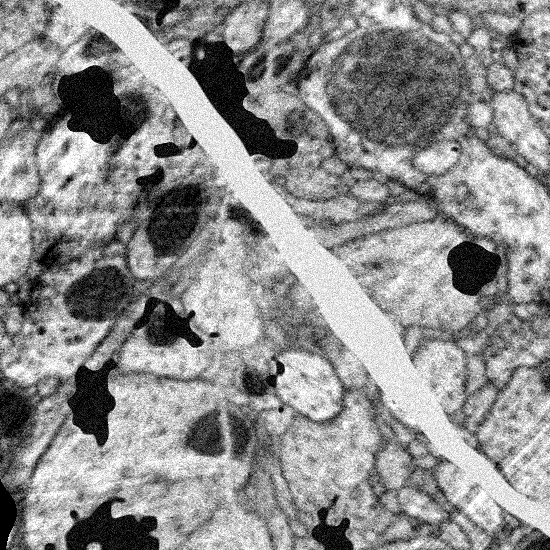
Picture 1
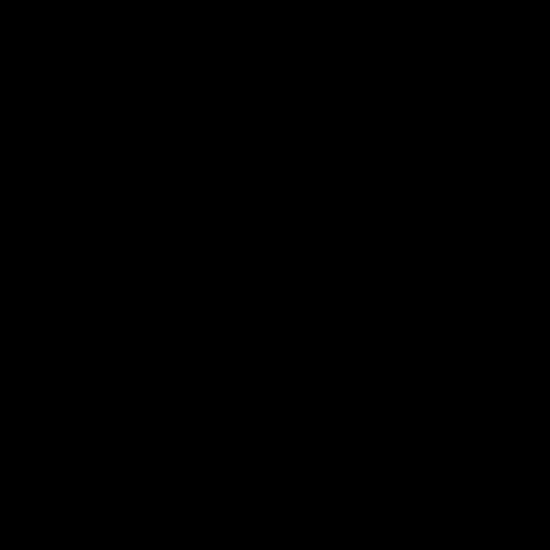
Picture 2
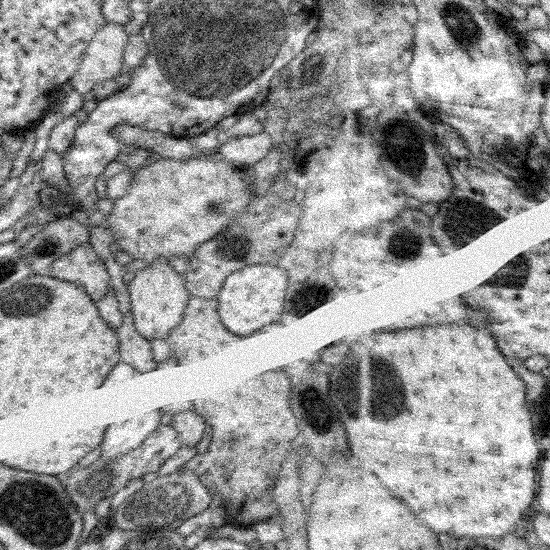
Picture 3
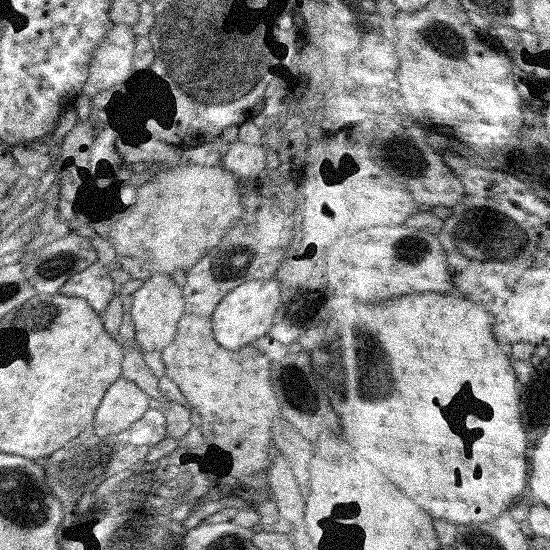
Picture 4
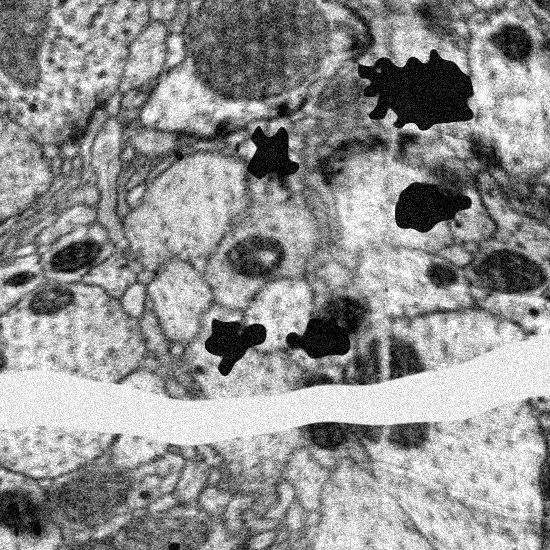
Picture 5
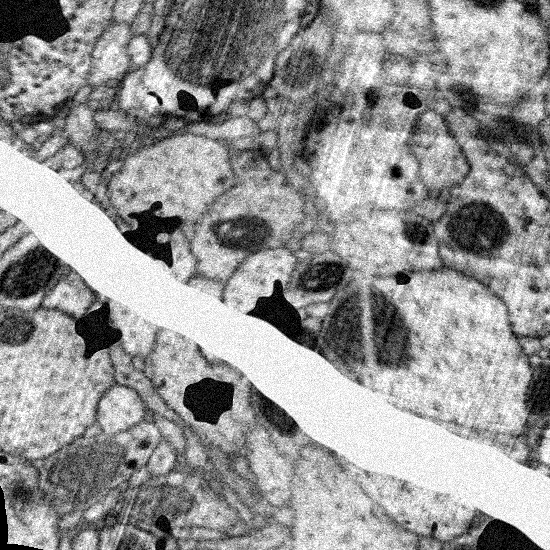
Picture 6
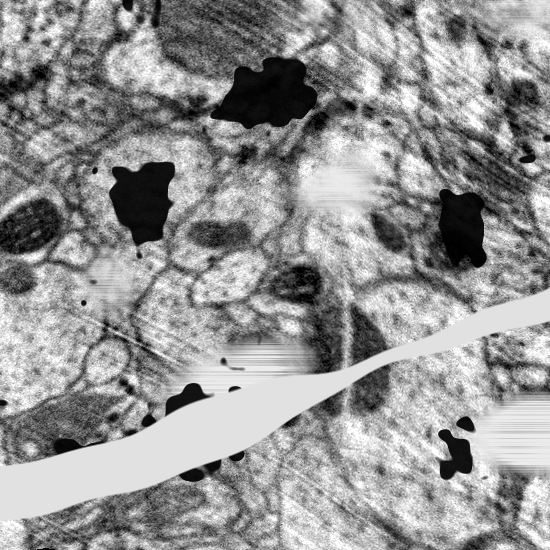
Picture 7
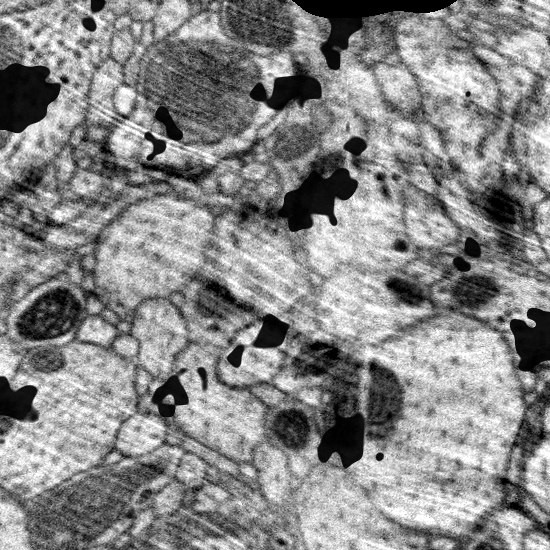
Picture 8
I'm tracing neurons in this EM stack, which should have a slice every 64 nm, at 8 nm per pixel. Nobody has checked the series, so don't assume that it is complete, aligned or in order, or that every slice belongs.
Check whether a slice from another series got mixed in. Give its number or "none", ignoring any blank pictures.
none

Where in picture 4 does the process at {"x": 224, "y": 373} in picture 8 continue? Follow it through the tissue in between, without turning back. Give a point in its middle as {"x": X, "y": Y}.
{"x": 246, "y": 312}

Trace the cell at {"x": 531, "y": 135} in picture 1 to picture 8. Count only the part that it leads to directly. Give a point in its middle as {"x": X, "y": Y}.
{"x": 110, "y": 75}

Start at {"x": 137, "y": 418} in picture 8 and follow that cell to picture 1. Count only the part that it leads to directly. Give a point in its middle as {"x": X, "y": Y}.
{"x": 463, "y": 488}

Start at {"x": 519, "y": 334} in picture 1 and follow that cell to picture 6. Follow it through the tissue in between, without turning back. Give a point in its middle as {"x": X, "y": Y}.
{"x": 71, "y": 294}

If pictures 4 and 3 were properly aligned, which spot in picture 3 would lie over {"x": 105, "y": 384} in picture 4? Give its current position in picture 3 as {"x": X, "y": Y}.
{"x": 103, "y": 368}

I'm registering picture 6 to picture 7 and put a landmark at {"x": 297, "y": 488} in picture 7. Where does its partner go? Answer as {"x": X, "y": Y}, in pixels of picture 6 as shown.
{"x": 310, "y": 497}

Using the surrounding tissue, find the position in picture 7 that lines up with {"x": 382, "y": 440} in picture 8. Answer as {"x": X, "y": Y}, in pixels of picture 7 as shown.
{"x": 367, "y": 410}

